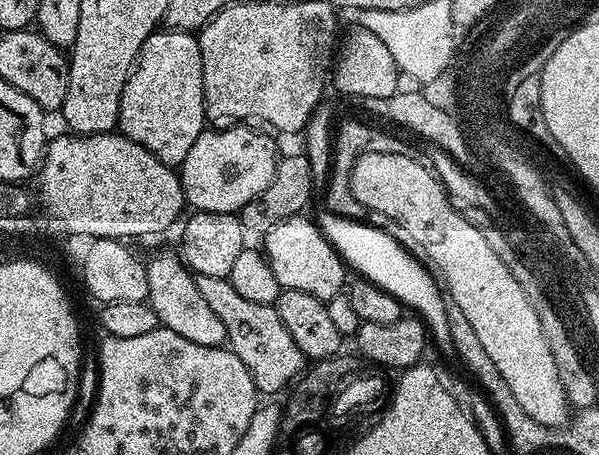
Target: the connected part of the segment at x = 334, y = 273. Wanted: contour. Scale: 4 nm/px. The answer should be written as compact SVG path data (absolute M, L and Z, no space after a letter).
M296 214L282 220L282 224L270 228L270 232L263 235L262 242L262 253L281 288L310 292L310 296L322 300L325 304L345 289L345 262L311 217Z

